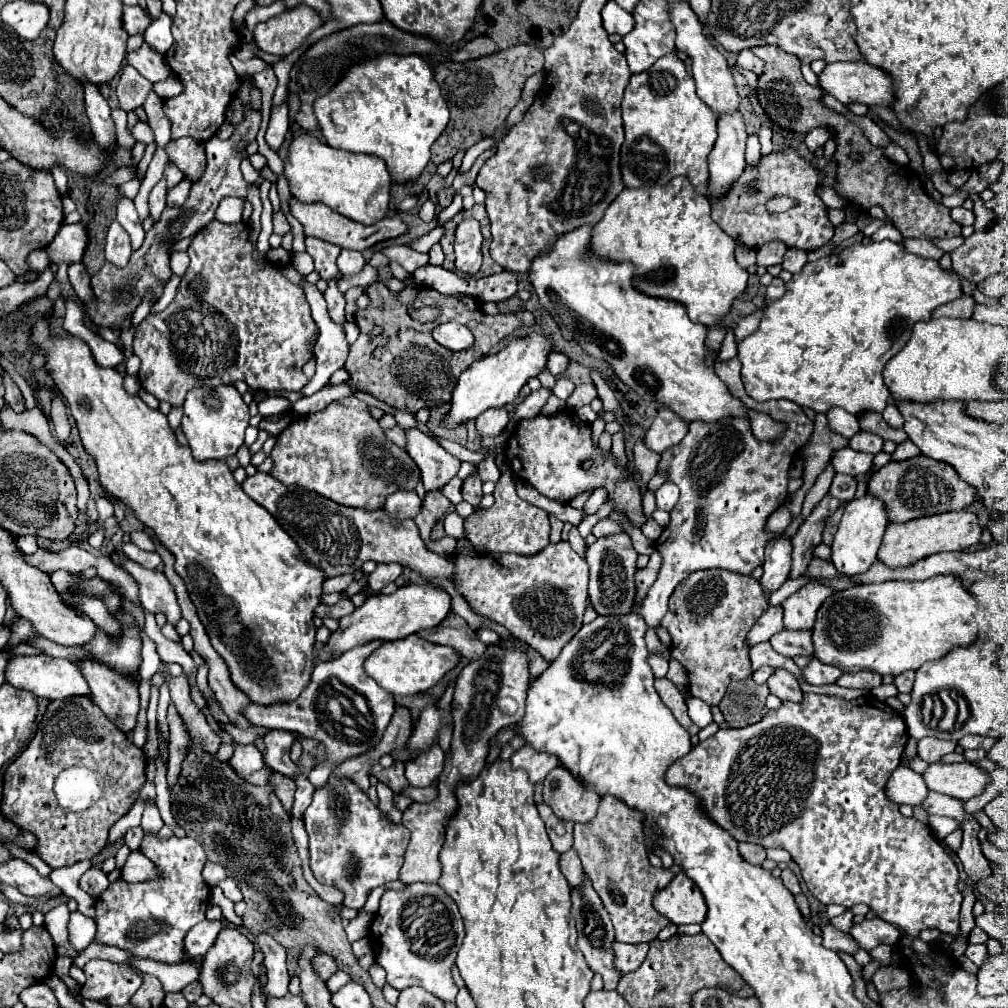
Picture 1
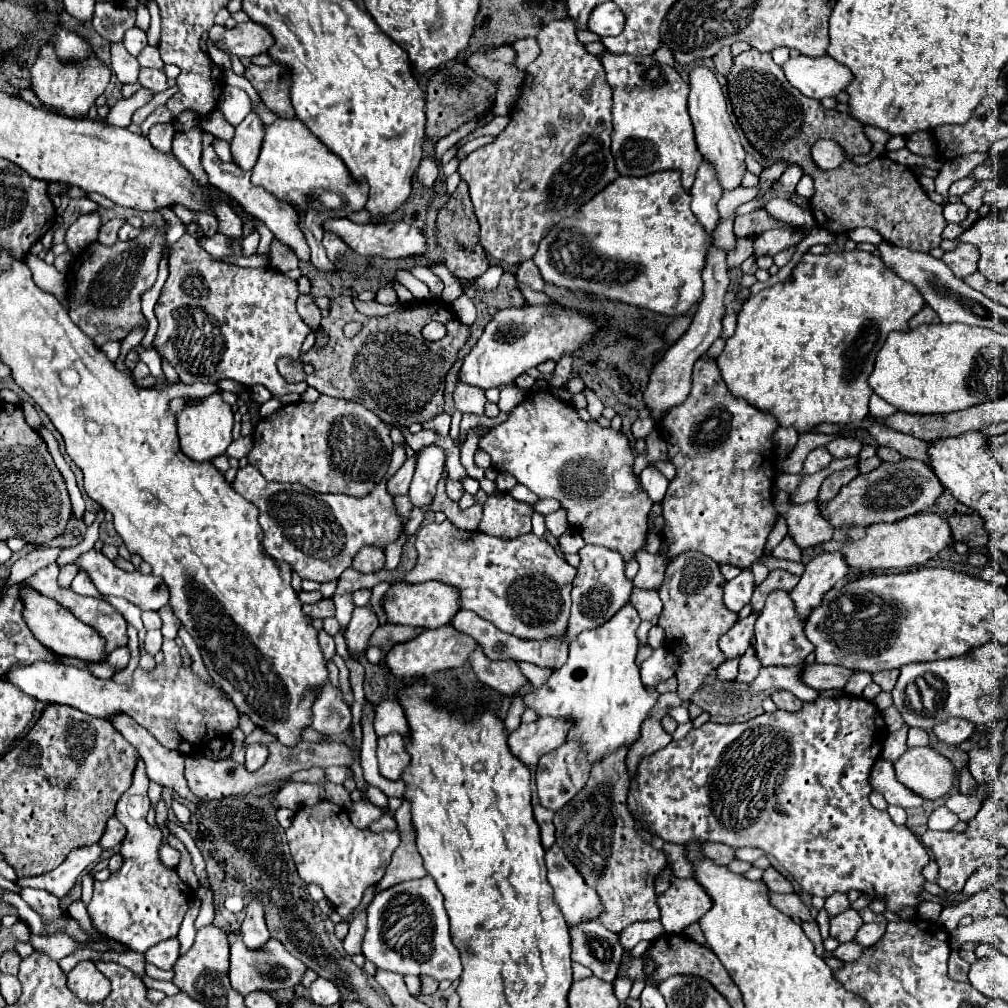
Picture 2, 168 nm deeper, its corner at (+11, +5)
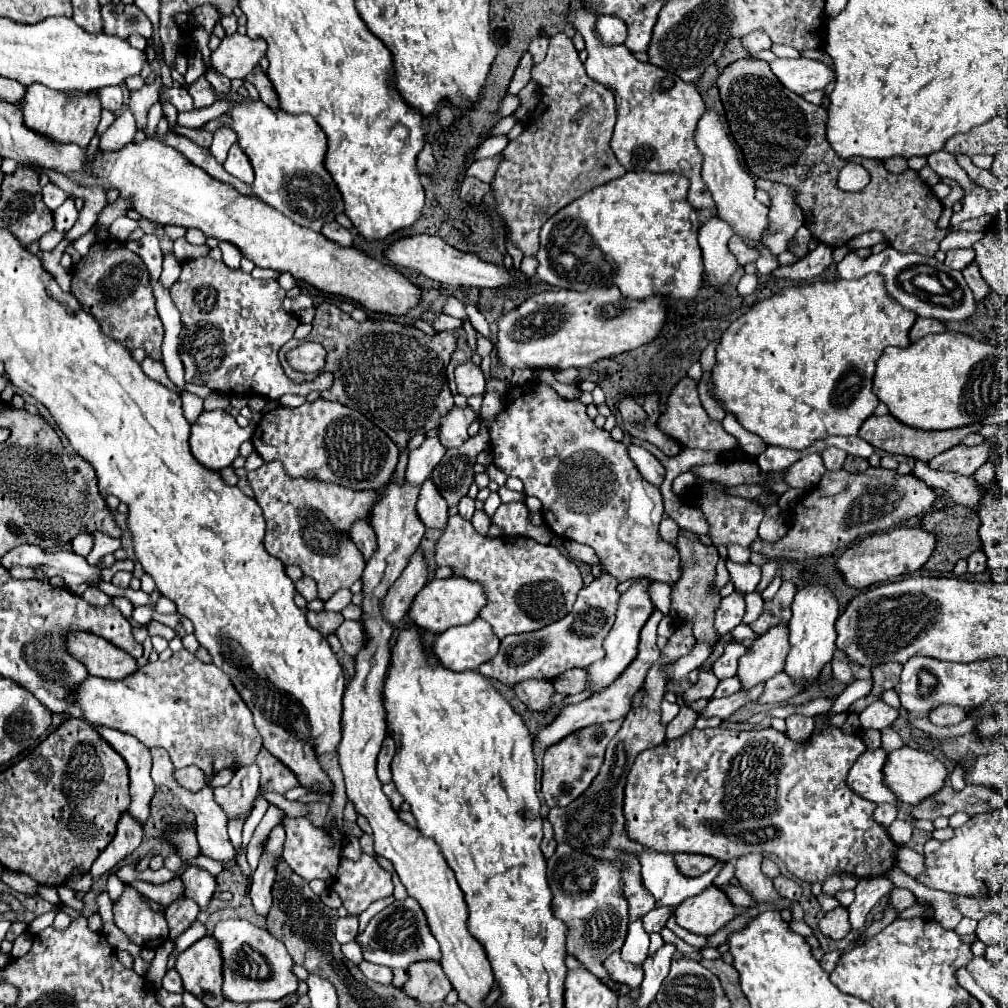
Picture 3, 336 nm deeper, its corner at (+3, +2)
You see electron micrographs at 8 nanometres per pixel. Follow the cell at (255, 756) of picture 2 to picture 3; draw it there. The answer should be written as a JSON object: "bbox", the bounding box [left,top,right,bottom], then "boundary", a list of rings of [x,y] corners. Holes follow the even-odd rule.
{"bbox":[215,764,259,820],"boundary":[[[255,764],[237,770],[227,786],[215,788],[215,802],[223,808],[227,820],[249,816],[259,790],[259,774],[259,766]]]}

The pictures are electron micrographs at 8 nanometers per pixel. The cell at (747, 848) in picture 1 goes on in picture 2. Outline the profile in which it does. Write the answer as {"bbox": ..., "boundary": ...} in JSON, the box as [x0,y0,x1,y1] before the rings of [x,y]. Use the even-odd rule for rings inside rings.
{"bbox":[703,841,735,865],"boundary":[[[713,841],[703,843],[703,853],[719,865],[729,865],[735,859],[735,849],[733,847],[727,847],[723,843],[713,843]]]}

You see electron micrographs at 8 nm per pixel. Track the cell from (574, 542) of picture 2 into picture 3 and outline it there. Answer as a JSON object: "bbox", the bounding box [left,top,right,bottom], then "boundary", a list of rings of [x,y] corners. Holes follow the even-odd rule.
{"bbox":[565,540,599,566],"boundary":[[[565,540],[565,550],[569,552],[569,556],[573,560],[581,560],[581,562],[587,562],[589,566],[597,566],[599,564],[599,558],[597,554],[593,552],[593,548],[585,546],[585,544],[577,544],[577,542],[571,542],[571,540]]]}

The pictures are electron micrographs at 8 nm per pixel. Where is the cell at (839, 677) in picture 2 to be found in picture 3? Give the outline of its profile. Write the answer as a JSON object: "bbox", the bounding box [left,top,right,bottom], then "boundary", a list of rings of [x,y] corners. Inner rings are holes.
{"bbox":[757,672,797,704],"boundary":[[[781,672],[765,682],[765,690],[759,696],[757,704],[779,704],[795,694],[797,694],[797,690],[791,686],[791,678],[787,678],[787,674]]]}

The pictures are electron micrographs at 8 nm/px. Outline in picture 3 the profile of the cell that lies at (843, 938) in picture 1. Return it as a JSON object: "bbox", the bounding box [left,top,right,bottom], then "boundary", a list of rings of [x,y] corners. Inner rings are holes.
{"bbox":[735,854,793,908],"boundary":[[[745,854],[735,860],[735,878],[739,884],[753,896],[755,902],[775,902],[781,908],[789,908],[793,902],[783,902],[773,886],[771,880],[761,872],[761,854]]]}

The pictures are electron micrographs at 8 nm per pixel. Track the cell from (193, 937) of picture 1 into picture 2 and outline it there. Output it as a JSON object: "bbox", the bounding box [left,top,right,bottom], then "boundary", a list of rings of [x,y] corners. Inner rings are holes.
{"bbox":[145,937,179,969],"boundary":[[[171,937],[171,939],[165,939],[163,943],[157,943],[145,953],[145,959],[147,963],[157,965],[159,969],[171,969],[179,959],[179,939]]]}

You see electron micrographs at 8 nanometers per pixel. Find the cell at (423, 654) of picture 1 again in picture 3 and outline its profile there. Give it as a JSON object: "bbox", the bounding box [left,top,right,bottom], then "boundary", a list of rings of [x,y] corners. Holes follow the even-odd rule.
{"bbox":[433,618,499,672],"boundary":[[[475,618],[467,626],[445,630],[433,644],[437,660],[453,672],[477,670],[483,662],[491,660],[497,650],[499,638],[481,618]]]}

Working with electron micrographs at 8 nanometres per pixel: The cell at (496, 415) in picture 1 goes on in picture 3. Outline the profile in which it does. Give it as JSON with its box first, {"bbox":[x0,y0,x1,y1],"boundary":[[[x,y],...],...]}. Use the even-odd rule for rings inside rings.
{"bbox":[455,362,485,398],"boundary":[[[465,362],[465,364],[457,366],[455,368],[455,382],[457,382],[457,390],[461,394],[465,394],[467,398],[473,394],[485,392],[485,376],[483,376],[479,364]]]}

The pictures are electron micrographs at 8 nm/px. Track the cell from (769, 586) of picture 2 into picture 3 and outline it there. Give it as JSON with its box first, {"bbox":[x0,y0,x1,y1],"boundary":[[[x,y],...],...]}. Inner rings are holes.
{"bbox":[751,582,797,636],"boundary":[[[783,582],[783,586],[779,588],[779,592],[775,594],[773,600],[765,602],[765,612],[761,614],[759,620],[755,620],[751,624],[751,630],[761,636],[765,634],[769,628],[773,626],[787,626],[791,620],[791,604],[793,604],[793,596],[795,596],[797,588],[791,582]]]}

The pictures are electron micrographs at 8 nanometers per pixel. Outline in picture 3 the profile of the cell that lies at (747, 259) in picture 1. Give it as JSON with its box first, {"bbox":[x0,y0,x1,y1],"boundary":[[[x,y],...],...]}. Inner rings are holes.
{"bbox":[569,8,711,210],"boundary":[[[585,8],[577,10],[575,14],[569,16],[569,20],[575,24],[577,32],[583,34],[585,44],[587,44],[587,52],[589,58],[585,60],[585,70],[587,74],[591,74],[591,80],[605,84],[609,90],[613,90],[615,94],[615,108],[617,108],[617,124],[613,130],[613,138],[611,138],[611,150],[615,152],[615,156],[619,158],[619,162],[627,168],[627,170],[649,170],[649,172],[677,172],[687,176],[690,181],[687,200],[692,206],[699,210],[699,206],[705,206],[705,200],[711,200],[711,194],[701,178],[701,164],[703,164],[703,154],[699,152],[697,144],[695,144],[695,130],[697,130],[697,122],[701,118],[701,114],[705,112],[705,102],[701,98],[701,94],[695,90],[693,84],[683,82],[679,76],[675,74],[667,74],[665,70],[659,70],[657,66],[651,66],[647,62],[639,62],[623,44],[621,46],[611,46],[605,48],[597,34],[593,32],[593,24],[597,20],[595,14],[587,12]]]}

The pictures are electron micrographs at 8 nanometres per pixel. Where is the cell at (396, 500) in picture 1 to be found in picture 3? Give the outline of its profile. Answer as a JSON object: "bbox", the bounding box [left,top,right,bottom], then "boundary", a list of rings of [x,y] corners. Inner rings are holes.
{"bbox":[405,438,443,484],"boundary":[[[425,438],[425,442],[409,452],[409,464],[405,478],[411,484],[423,484],[431,470],[439,464],[443,458],[441,454],[441,440],[439,438]]]}

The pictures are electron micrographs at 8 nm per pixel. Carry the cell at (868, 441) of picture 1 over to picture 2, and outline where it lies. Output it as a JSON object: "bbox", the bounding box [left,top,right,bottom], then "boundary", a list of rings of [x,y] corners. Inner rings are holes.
{"bbox":[827,437,863,459],"boundary":[[[835,437],[831,443],[827,443],[827,449],[831,451],[831,455],[835,455],[835,459],[843,459],[843,457],[851,457],[851,455],[859,455],[863,443],[855,437]]]}

